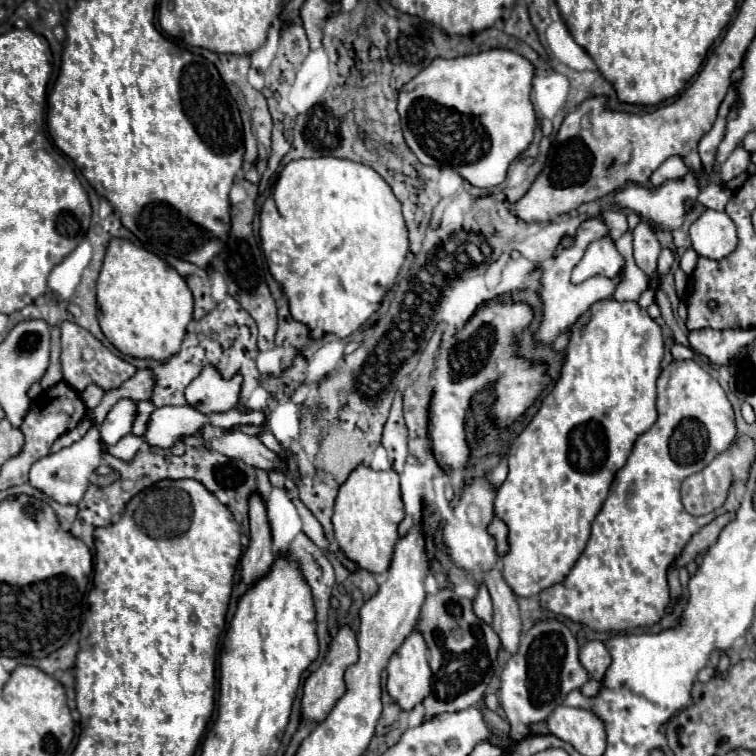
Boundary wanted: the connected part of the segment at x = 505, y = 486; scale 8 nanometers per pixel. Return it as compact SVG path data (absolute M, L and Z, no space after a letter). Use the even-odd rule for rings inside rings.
M605 299L605 301L597 301L591 305L591 309L581 315L577 319L577 323L571 327L571 335L569 335L569 345L567 345L567 353L563 357L563 365L559 369L559 379L555 381L551 393L541 401L541 407L537 409L537 413L533 415L533 419L527 423L527 427L519 433L519 437L511 443L509 449L509 473L507 479L501 483L497 497L495 497L495 515L505 521L507 529L509 529L509 537L507 537L507 545L509 551L503 555L503 577L507 581L507 585L515 591L515 595L521 597L533 597L539 595L543 589L559 583L569 569L573 567L573 563L577 561L577 557L581 555L581 551L585 549L585 543L589 539L591 533L591 521L595 519L595 515L599 513L607 491L611 487L611 481L615 477L615 473L625 465L631 447L635 443L635 439L645 433L655 421L657 421L657 409L655 409L655 399L657 399L657 377L661 373L661 361L663 361L663 353L665 353L665 343L663 343L663 333L661 327L649 317L647 309L639 307L635 301L615 301L615 299Z

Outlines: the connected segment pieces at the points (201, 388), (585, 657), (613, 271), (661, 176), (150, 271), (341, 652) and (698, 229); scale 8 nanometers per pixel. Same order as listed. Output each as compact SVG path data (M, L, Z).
M205 367L199 377L195 377L185 389L185 397L193 409L199 413L229 411L237 407L241 377L225 381L215 367Z
M589 641L579 653L579 661L593 679L601 681L611 663L611 655L601 641Z
M605 237L605 239L593 241L587 247L583 259L573 269L571 281L573 283L581 283L581 281L585 281L585 279L589 279L593 275L615 277L623 269L623 265L625 265L625 261L619 255L615 243L609 237Z
M669 157L665 163L659 165L659 169L651 175L651 183L653 185L661 185L665 179L679 179L687 173L685 163L681 161L681 157Z
M111 239L107 247L101 275L97 279L97 307L99 307L97 317L101 323L101 331L105 333L107 341L113 343L113 347L119 349L123 355L137 359L161 361L169 359L169 355L177 355L185 339L187 325L193 321L193 295L183 277L157 255L125 239Z
M349 625L341 627L339 633L335 635L335 639L329 645L329 651L325 655L325 661L321 663L321 667L317 671L313 671L303 685L303 699L301 699L301 711L303 717L311 723L319 723L325 719L325 715L333 709L333 705L337 703L337 699L345 693L345 681L343 681L343 673L345 669L357 661L357 639L355 633Z
M705 209L689 229L693 249L701 257L723 259L737 247L735 223L725 211Z

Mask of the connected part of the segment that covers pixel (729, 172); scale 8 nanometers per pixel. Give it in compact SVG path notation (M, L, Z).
M737 147L737 149L729 155L729 159L723 163L721 171L719 171L721 183L729 183L729 181L735 179L737 175L745 173L749 163L751 163L751 155L749 155L743 147Z

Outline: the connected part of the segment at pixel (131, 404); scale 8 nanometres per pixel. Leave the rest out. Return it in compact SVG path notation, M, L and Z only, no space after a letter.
M131 399L117 401L109 411L109 415L105 417L105 421L101 423L101 439L107 445L115 445L121 437L131 433L133 417L135 417L135 401Z

